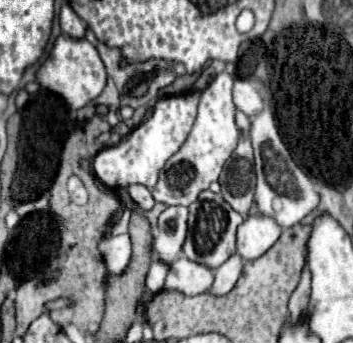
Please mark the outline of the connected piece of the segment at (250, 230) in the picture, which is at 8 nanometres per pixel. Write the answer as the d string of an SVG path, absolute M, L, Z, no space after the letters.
M247 216L237 228L237 252L243 260L255 260L265 254L279 236L281 228L271 216Z

